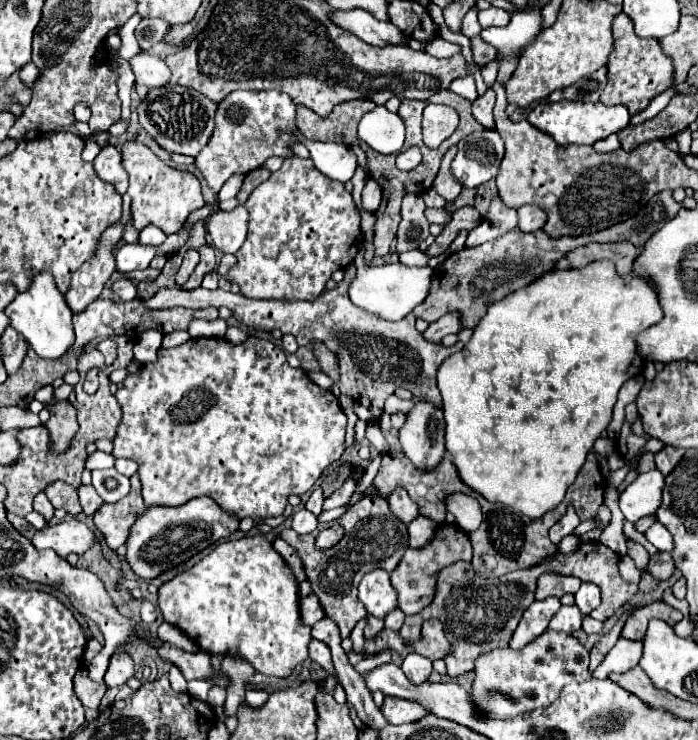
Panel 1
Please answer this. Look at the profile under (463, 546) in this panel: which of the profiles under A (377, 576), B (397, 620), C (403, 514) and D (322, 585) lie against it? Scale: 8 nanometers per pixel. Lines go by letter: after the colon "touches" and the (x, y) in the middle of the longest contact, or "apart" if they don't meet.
A: touches (394, 588)
B: touches (401, 610)
C: apart
D: touches (399, 560)

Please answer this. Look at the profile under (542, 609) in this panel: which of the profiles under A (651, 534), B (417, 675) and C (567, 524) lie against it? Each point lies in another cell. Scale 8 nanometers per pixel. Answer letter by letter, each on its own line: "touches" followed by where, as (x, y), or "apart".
A: apart
B: apart
C: apart

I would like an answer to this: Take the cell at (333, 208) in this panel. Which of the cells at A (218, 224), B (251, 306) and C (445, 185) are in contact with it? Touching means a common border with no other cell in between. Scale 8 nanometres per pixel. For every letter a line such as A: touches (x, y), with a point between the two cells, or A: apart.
A: touches (247, 230)
B: touches (282, 299)
C: apart

